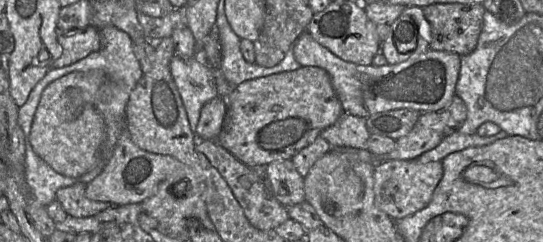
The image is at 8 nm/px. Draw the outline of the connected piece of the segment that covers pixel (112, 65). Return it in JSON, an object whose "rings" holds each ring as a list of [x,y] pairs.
{"rings":[[[106,26],[100,29],[101,49],[89,54],[87,57],[77,61],[76,63],[55,69],[54,78],[51,78],[47,85],[62,76],[72,72],[90,72],[94,70],[101,70],[106,75],[109,82],[112,82],[111,88],[123,88],[129,90],[124,106],[123,120],[124,128],[126,127],[126,105],[128,103],[130,94],[137,82],[143,75],[141,65],[133,51],[133,41],[131,37],[124,31],[115,26]]]}

